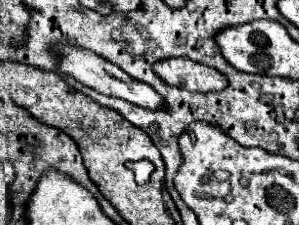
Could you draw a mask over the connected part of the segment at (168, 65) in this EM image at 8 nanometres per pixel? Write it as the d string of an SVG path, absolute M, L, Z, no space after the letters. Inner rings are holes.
M168 58L154 66L154 74L170 86L184 88L190 92L216 92L224 90L228 80L218 70L192 62L188 58Z

